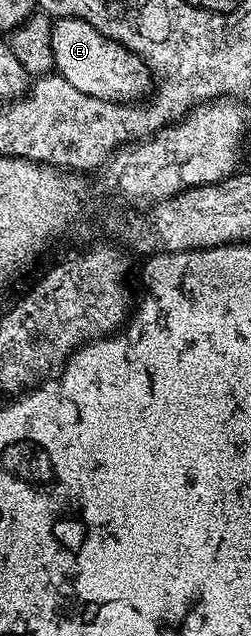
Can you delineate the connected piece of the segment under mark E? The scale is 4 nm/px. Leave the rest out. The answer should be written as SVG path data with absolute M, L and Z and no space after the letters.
M58 18L52 23L52 51L54 52L54 70L66 80L70 88L86 92L86 96L98 96L111 102L139 103L147 99L154 90L154 79L148 63L139 58L133 50L127 50L122 44L110 40L98 32L86 20L81 18Z

